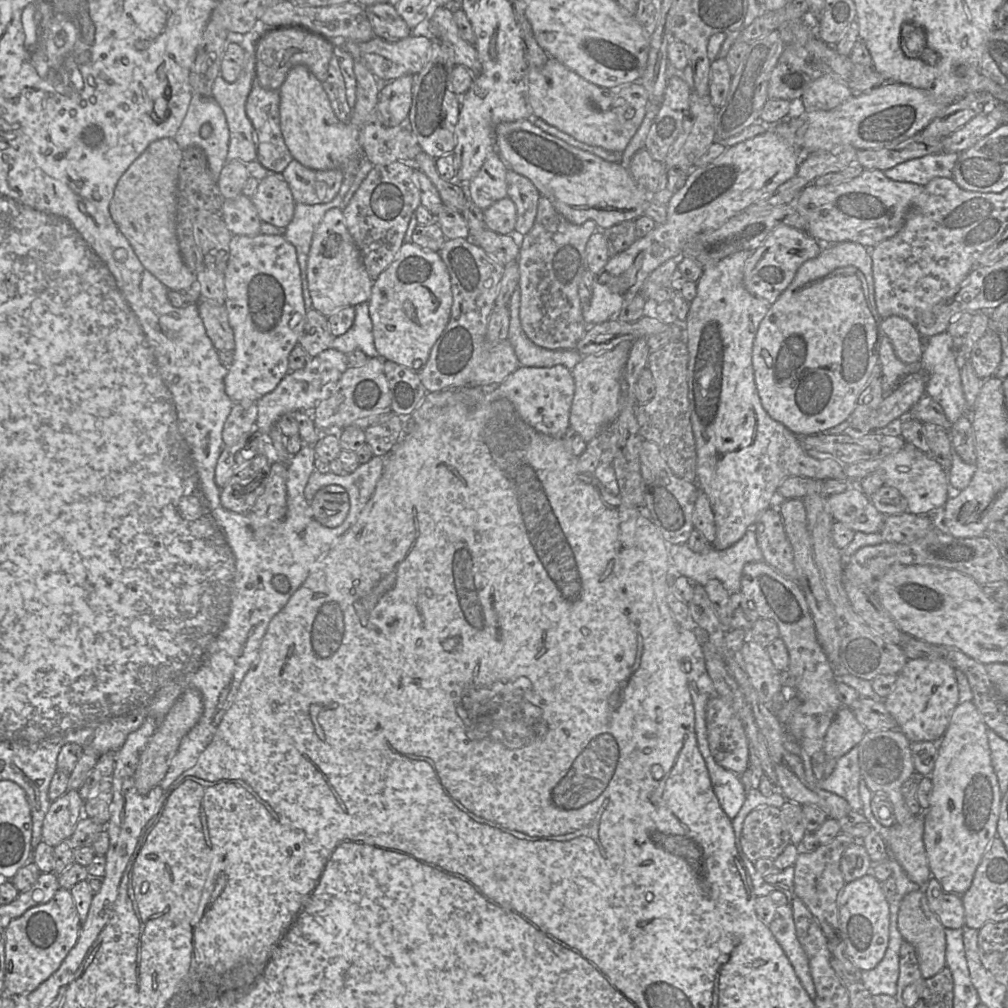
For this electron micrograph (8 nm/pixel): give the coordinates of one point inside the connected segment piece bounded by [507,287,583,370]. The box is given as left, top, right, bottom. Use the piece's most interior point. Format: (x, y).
(529, 354)

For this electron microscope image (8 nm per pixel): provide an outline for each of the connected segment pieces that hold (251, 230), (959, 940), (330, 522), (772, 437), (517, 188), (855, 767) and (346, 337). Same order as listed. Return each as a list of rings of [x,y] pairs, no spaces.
[[[239,195],[224,200],[221,216],[229,231],[235,236],[252,236],[260,233],[262,221],[249,197]]]
[[[945,929],[945,937],[945,960],[953,978],[953,997],[959,997],[958,990],[966,991],[973,986],[965,955],[963,929]]]
[[[328,485],[317,491],[310,507],[316,521],[325,527],[336,528],[349,513],[349,496],[343,487]]]
[[[739,251],[705,268],[697,281],[697,295],[690,302],[688,316],[682,323],[689,351],[688,390],[697,453],[696,483],[708,497],[714,512],[716,538],[712,547],[716,550],[731,547],[753,527],[757,516],[771,507],[771,499],[785,479],[799,476],[846,480],[845,467],[850,465],[808,455],[797,436],[772,419],[761,404],[752,363],[753,344],[759,325],[772,304],[752,295],[744,285],[744,267],[751,254],[752,251]]]
[[[508,169],[506,182],[507,197],[516,206],[517,217],[514,231],[524,236],[533,227],[541,195],[528,178],[511,169]]]
[[[859,745],[836,760],[834,771],[818,781],[823,790],[844,798],[851,808],[862,813],[863,804],[859,794],[862,779]]]
[[[367,302],[355,306],[353,325],[346,333],[333,339],[331,348],[346,355],[355,350],[361,350],[368,358],[379,357],[379,353],[374,345],[373,324]]]

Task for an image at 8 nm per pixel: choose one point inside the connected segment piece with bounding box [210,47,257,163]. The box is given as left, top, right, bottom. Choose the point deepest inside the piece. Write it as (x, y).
(231, 96)

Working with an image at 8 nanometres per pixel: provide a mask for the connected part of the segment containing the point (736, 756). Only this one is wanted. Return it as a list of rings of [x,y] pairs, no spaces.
[[[714,694],[706,707],[707,737],[718,765],[740,776],[749,767],[749,743],[733,708]]]

